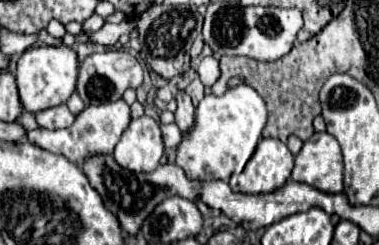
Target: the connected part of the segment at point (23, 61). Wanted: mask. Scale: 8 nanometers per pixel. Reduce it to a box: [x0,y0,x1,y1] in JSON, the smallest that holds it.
[17,46,79,112]

